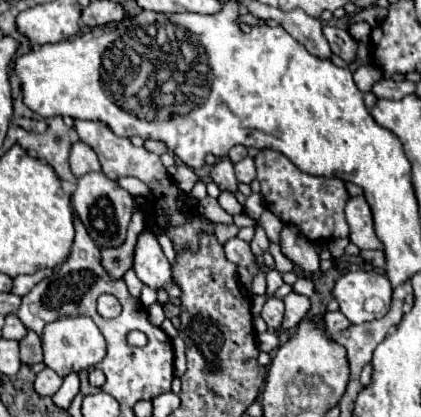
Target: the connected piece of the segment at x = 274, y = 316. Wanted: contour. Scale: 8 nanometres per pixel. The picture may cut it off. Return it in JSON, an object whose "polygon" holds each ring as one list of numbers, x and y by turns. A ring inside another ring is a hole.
{"polygon":[[268,298,262,310,262,318,268,324,268,330,280,334,278,328,282,328,282,316,284,316,284,302,276,298]]}

